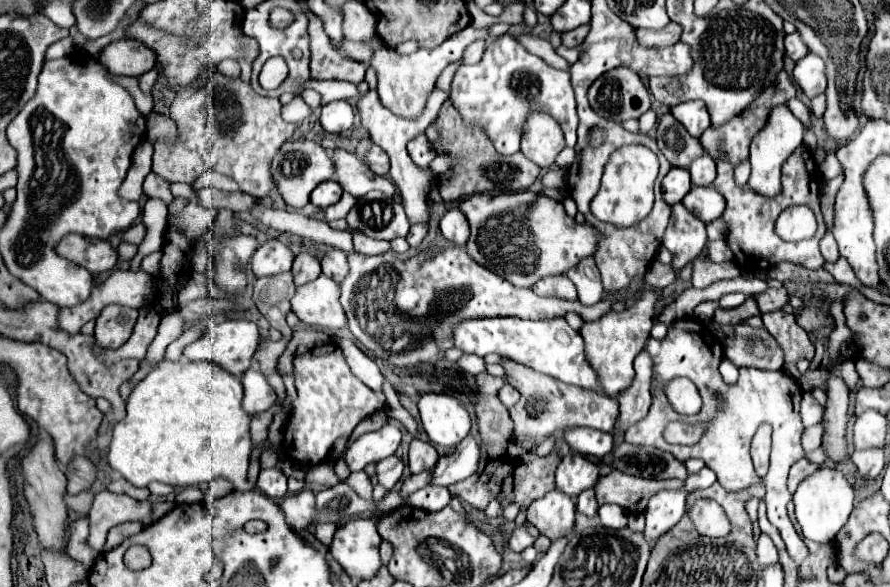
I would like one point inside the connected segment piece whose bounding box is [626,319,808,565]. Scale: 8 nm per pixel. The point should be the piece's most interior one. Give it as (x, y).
(731, 414)

